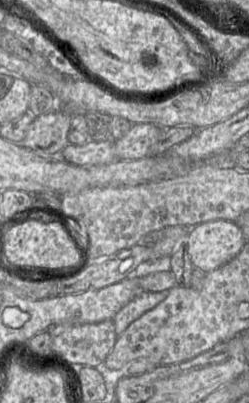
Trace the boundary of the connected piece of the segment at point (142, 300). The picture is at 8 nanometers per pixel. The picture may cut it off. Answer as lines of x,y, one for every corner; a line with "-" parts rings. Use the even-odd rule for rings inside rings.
169,290
157,292
141,291
113,317
112,320
117,336
121,335
133,321
163,301
168,294

